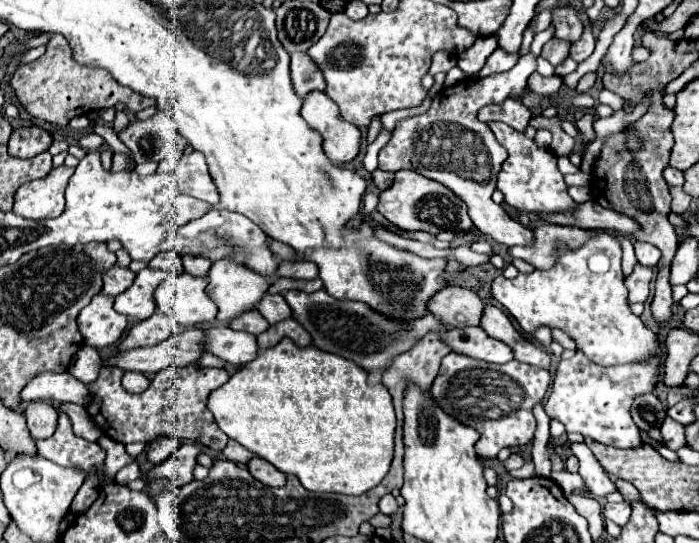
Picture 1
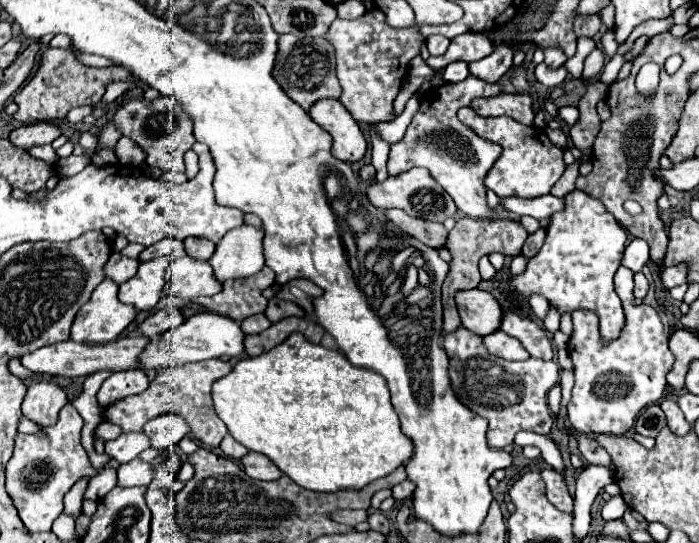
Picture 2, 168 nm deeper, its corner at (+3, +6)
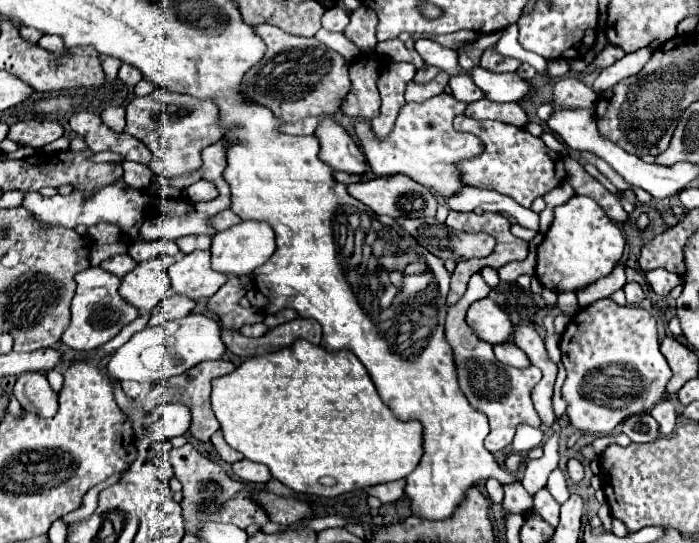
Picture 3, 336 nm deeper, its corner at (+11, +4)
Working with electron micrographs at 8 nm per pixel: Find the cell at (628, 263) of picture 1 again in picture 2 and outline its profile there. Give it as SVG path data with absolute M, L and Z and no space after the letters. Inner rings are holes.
M620 266L614 278L616 294L622 300L626 322L620 338L610 344L602 344L598 330L598 318L592 312L572 312L574 332L568 340L568 354L574 364L576 384L568 402L568 418L580 434L626 434L642 408L656 404L666 390L666 374L672 370L674 356L668 350L668 336L660 322L658 312L652 306L634 306L634 280L632 270Z

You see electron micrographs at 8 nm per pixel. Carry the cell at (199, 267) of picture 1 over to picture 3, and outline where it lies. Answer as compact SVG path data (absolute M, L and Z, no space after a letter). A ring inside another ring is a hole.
M182 236L176 240L182 254L190 254L194 250L210 250L210 236Z

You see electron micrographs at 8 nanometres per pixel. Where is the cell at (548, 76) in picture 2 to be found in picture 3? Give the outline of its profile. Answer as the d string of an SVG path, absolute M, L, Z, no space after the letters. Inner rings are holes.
M560 58L560 60L550 60L550 62L548 62L546 74L548 74L550 78L562 78L568 70L570 70L570 68L568 68L568 62Z

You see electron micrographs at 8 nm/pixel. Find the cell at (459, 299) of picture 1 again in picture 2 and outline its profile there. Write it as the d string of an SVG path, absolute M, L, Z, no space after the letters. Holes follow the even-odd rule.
M464 290L456 294L458 312L462 326L478 336L488 336L500 330L500 318L504 316L500 304L490 292L484 290Z

